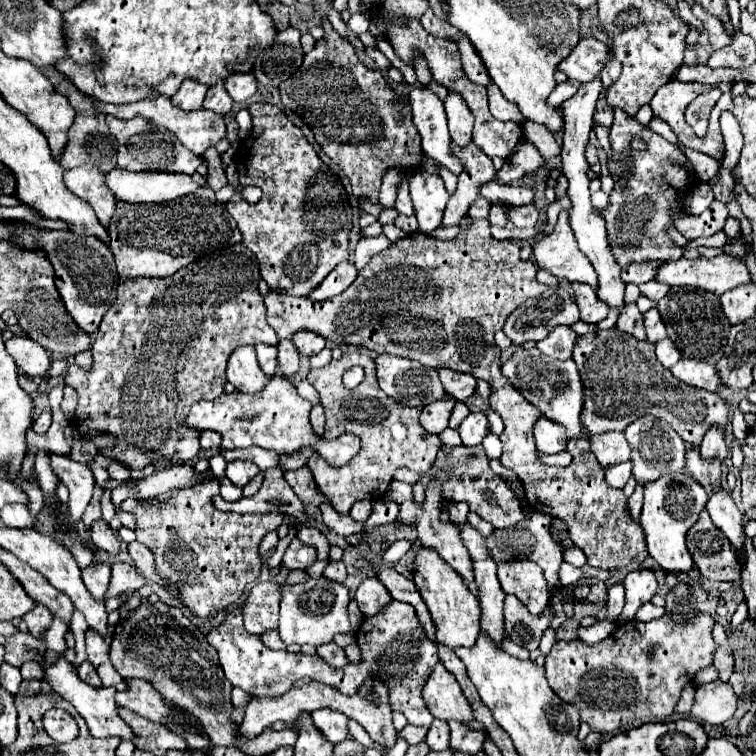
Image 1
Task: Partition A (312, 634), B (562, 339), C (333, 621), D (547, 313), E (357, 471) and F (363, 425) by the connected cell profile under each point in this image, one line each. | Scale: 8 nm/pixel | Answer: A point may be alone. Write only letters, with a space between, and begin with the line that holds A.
A C
B
D
E F

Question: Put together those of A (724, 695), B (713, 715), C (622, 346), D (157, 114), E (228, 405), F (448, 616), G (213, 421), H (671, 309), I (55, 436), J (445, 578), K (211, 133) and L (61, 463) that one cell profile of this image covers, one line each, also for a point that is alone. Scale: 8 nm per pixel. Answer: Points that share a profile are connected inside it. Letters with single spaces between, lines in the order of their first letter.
A B
C
D K
E G
F J
H
I
L

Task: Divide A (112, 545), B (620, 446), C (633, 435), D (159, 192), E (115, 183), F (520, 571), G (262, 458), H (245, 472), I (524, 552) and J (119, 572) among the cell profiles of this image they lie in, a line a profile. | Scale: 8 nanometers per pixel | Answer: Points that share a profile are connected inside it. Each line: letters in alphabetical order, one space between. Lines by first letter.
A
B
C
D E
F
G
H
I
J

